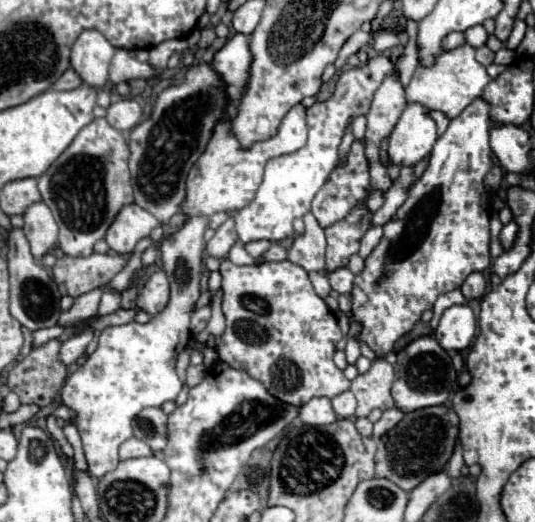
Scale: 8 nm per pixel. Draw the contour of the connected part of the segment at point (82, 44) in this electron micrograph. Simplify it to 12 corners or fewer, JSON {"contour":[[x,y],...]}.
{"contour":[[83,31],[71,67],[83,83],[103,87],[115,47]]}

